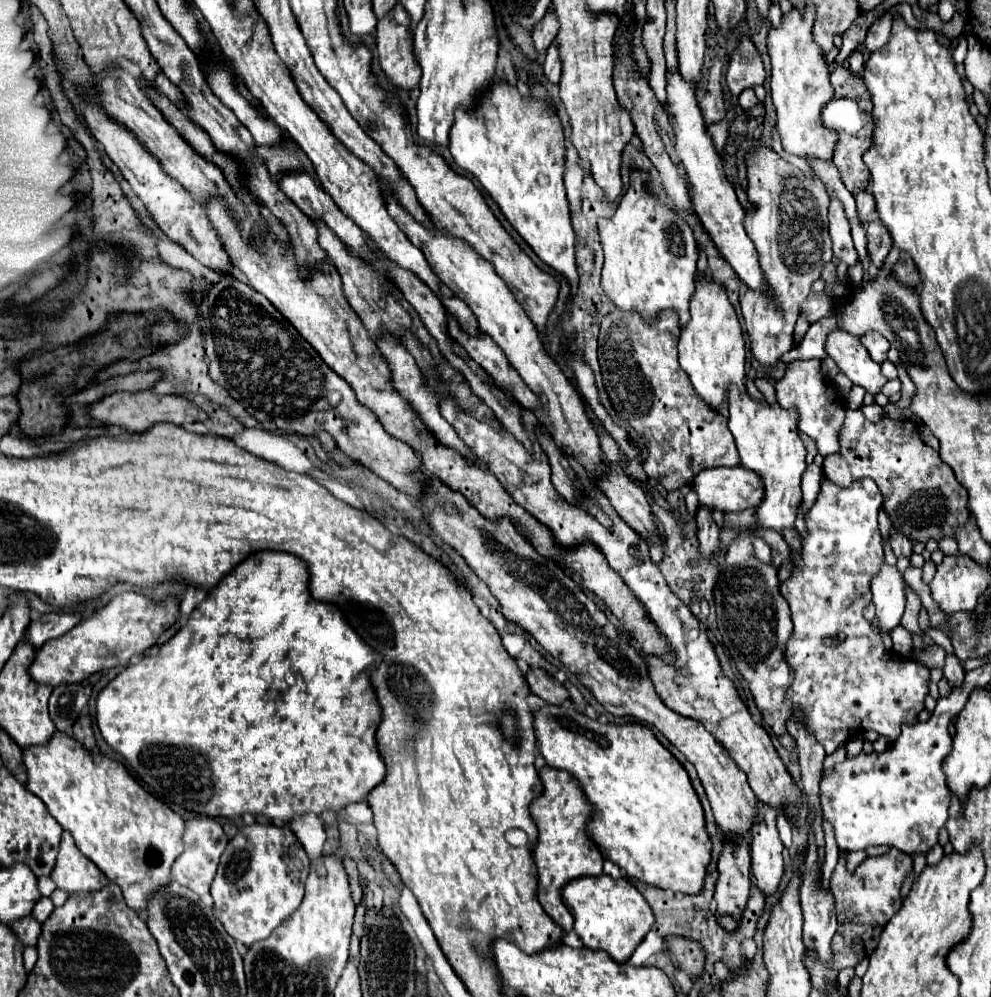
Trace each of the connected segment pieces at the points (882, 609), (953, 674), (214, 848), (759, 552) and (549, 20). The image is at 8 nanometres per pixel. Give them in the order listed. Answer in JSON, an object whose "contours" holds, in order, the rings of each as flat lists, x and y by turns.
{"contours":[[[886,562,880,566,880,572,872,578,872,596,880,626,888,630,898,626,906,604,906,584,896,566]],[[946,654,944,678,950,682,950,686,960,686,960,682,964,680,964,668,962,668,962,662,960,662,954,654]],[[200,816,200,818,186,820,186,830,184,830,182,842,184,842,184,852,176,858,176,862,170,868,172,870,172,878,176,882,180,882,182,886,186,886,192,892,202,896,202,894,210,892,210,884,212,884,214,874,216,874,218,860,220,860,220,854,224,852,224,848,228,844,228,838,226,838,222,826,214,818]],[[756,536,752,540,752,544,754,544,754,556,768,564,770,562,770,546,762,538,756,538]],[[550,6,548,12,544,14,544,18,536,24,536,28,534,28,534,32,532,32,534,46,536,46,536,50,538,50,540,54,546,54,546,48,548,48,548,46,552,44,552,40,556,38,558,28,560,28,558,18,556,18,552,6]]]}

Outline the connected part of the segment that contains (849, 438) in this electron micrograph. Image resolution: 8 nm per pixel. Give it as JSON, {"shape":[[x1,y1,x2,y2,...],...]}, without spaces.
{"shape":[[846,410,846,420,840,430,840,452,826,456,822,470,824,470,824,476,836,482,838,486,850,486,850,482,858,478,866,478,866,476,872,478,884,496,884,510,888,512,892,526,908,534,912,542,916,540,926,542,928,538,938,540,942,536,954,536,956,526,962,526,970,516,968,506,966,506,968,492,956,480,956,476,952,474,952,468,942,462,940,454,922,442,916,424,912,424,910,420,882,418,878,424,872,424,864,418,862,412]]}

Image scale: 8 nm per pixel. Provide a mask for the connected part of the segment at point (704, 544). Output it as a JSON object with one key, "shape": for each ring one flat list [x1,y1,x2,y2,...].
{"shape":[[700,506,698,512,696,512,696,524,698,524,700,552,702,554,714,554,718,550,718,534,720,534,720,528,712,520,712,508]]}

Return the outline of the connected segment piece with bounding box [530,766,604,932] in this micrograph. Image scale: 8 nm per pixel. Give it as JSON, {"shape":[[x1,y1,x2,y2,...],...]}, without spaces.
{"shape":[[550,766,540,768,538,774,542,778,544,792,530,806,534,822,540,824,540,838,534,848,534,862,536,862,536,870,540,876,538,902,542,904,546,914,564,928,564,932,570,932,574,918,572,918,570,910,562,904,560,888,564,888,574,878,602,874,604,858,602,858,596,842,588,836,586,828,588,828,588,822,592,816,592,804,584,796,578,780,570,772,556,770]]}

